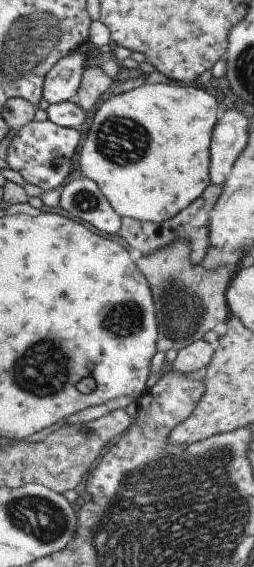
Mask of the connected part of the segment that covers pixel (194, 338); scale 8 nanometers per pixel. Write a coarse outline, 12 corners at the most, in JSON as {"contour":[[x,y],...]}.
{"contour":[[190,239],[136,263],[154,291],[160,351],[226,321],[228,267],[190,263]]}

